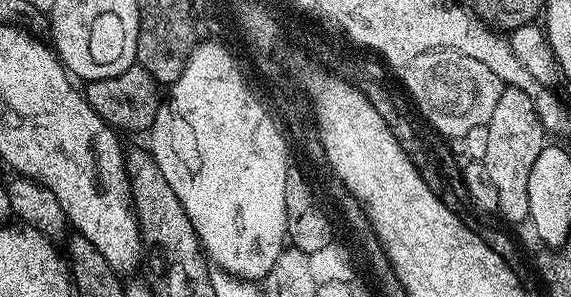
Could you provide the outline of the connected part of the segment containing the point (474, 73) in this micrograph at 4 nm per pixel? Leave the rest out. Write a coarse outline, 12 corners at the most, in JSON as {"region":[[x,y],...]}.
{"region":[[431,50],[403,67],[445,139],[487,125],[502,83],[482,60]]}

